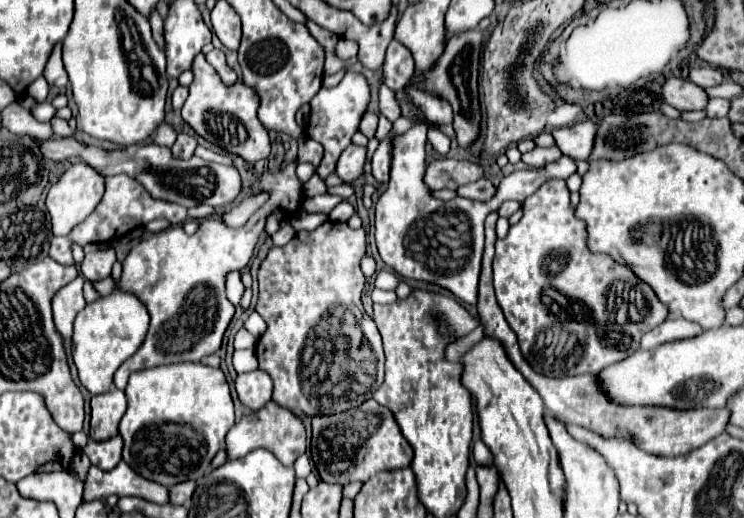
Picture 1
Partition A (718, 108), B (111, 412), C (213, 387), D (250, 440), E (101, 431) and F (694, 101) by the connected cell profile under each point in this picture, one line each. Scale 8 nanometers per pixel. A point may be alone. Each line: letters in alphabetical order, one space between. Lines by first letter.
A
B E
C
D
F

